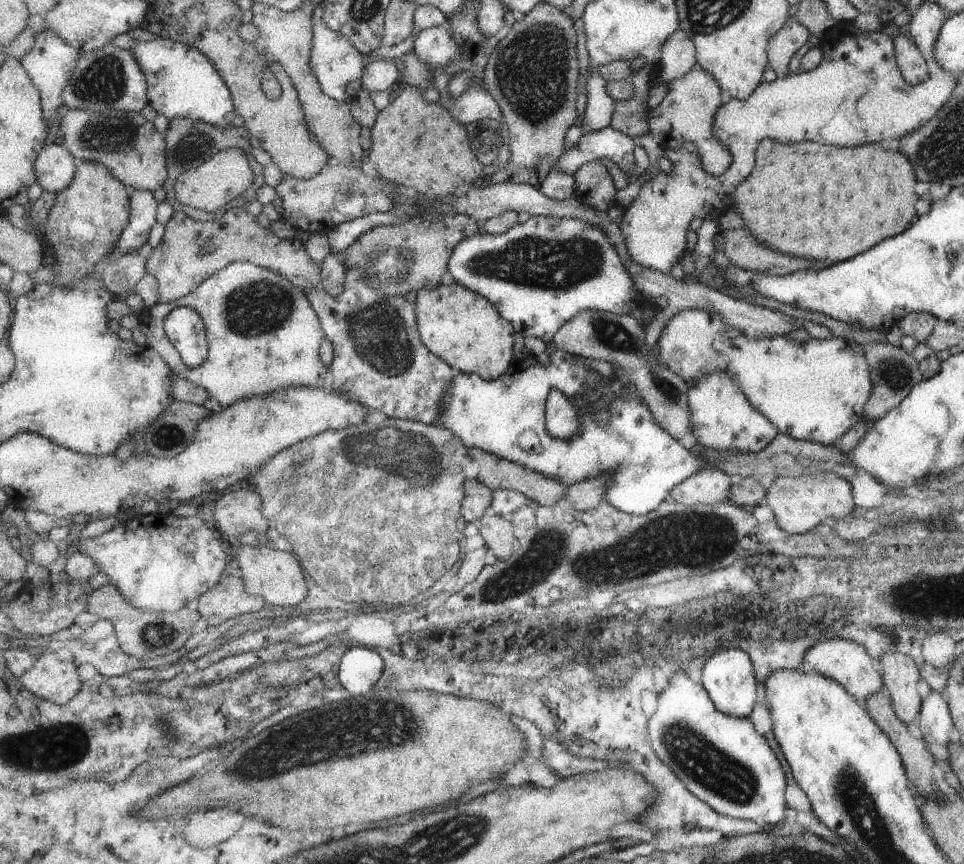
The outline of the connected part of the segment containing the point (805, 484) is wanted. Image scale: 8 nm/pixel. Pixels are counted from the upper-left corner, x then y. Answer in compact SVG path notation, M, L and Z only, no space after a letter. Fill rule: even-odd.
M817 472L798 477L775 477L765 489L764 501L773 512L776 525L783 534L790 535L809 532L824 518L835 518L838 521L856 514L848 480L843 480L831 472Z

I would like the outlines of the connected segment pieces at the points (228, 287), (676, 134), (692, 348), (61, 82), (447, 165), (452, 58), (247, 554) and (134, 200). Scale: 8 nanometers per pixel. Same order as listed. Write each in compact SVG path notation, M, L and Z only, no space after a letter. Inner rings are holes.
M249 261L236 262L215 276L207 278L203 284L197 287L195 292L173 302L159 303L154 307L141 310L137 320L140 323L141 332L146 336L147 345L151 346L152 349L155 348L163 356L163 360L167 360L173 375L203 386L223 407L233 406L235 402L247 400L251 396L271 394L277 390L299 388L299 386L323 388L325 376L329 374L328 366L323 364L320 355L326 333L323 330L319 314L313 308L306 292L302 291L303 294L295 292L291 283L286 276L274 270L255 265ZM179 307L189 307L196 310L205 322L209 356L199 368L193 369L188 366L177 348L173 348L166 332L167 315Z
M693 68L687 76L666 84L667 92L663 100L650 113L651 130L657 142L666 150L679 150L687 142L691 142L697 148L699 164L703 166L703 172L709 176L719 176L730 167L733 162L731 153L717 142L711 128L714 124L714 115L722 106L719 99L718 83L709 73L701 68Z
M687 309L671 318L663 328L663 334L657 340L660 357L663 364L673 372L679 372L683 380L693 380L713 370L731 372L735 380L739 380L739 390L746 396L749 403L755 407L777 430L795 440L811 441L823 446L832 446L833 442L855 426L857 422L866 419L863 405L871 392L869 369L864 352L855 342L845 342L845 338L831 337L826 340L809 338L801 346L790 338L789 334L749 340L731 326L727 326L719 316L707 314L703 310Z
M44 30L37 35L35 39L35 46L33 50L23 58L22 63L24 68L29 74L33 84L37 86L42 97L43 114L45 114L45 122L49 127L53 118L56 116L57 108L63 105L63 92L71 80L71 74L75 72L75 66L77 66L77 60L81 58L81 50L73 48L71 44L65 44L55 32L51 30Z
M408 87L398 90L397 97L391 106L380 113L375 126L371 128L372 145L366 154L374 164L378 174L384 180L397 182L403 186L411 186L416 193L435 198L449 198L452 196L463 196L485 178L483 175L483 164L469 142L467 128L457 122L448 108L439 103L431 104L421 96L423 89L420 87Z
M448 27L427 28L419 32L413 42L413 52L431 68L447 68L461 60L461 48Z
M238 544L234 554L239 562L242 579L246 582L246 589L253 596L263 597L273 606L291 606L291 608L307 598L309 594L307 582L295 554L270 546L253 547L249 544Z
M133 186L128 189L132 206L131 218L129 219L129 226L125 228L125 232L123 232L123 236L121 236L119 244L117 244L116 252L112 257L117 253L127 254L127 252L133 252L133 250L141 250L145 244L148 244L151 229L158 221L158 208L160 203L157 200L157 196L155 196L155 192L151 192L151 190L137 190Z

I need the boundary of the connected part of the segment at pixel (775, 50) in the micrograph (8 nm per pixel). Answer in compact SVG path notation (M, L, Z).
M788 15L783 26L769 38L765 46L766 60L769 68L775 72L777 78L785 78L789 72L789 59L809 38L809 33L794 16Z

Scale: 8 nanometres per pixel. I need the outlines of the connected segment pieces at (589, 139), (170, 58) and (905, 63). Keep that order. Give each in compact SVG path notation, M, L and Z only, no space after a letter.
M611 125L592 133L585 133L581 127L571 128L567 134L567 150L563 151L560 161L558 162L559 170L565 174L575 174L576 170L584 164L599 160L600 158L609 158L612 162L619 165L621 171L625 173L629 181L640 177L639 174L633 174L635 166L635 149L638 145L638 139L627 136L621 131L615 130Z
M161 37L153 42L140 42L131 48L131 52L135 54L146 76L148 99L157 115L166 116L170 121L193 118L195 121L209 122L217 128L244 124L244 120L235 110L231 89L227 88L223 77L208 56L199 49Z
M897 31L892 37L892 45L897 70L908 85L918 85L930 77L925 69L926 61L906 33Z

